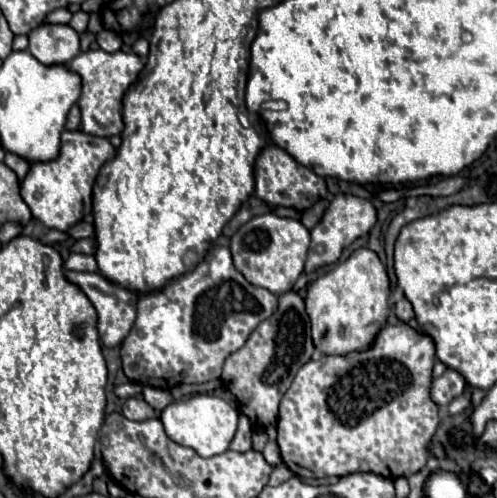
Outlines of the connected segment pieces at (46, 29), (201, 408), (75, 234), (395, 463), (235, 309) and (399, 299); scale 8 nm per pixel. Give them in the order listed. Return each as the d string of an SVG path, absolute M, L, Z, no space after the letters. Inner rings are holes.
M39 26L29 34L29 52L45 66L67 66L79 54L79 34L71 26Z
M197 394L189 400L173 402L161 412L161 422L165 426L167 436L187 448L193 448L199 456L209 458L223 454L229 448L229 442L237 430L237 410L229 406L225 400L213 394Z
M79 222L67 230L67 234L71 238L89 238L89 236L93 236L93 226L85 224L85 222Z
M385 324L367 350L305 362L279 404L277 444L285 466L303 478L373 472L395 480L419 472L429 458L427 446L439 424L439 408L429 396L433 362L435 346L431 346L431 338L423 338L419 330L407 324Z
M218 246L209 249L203 262L175 282L171 282L163 292L145 294L137 302L137 320L129 336L121 344L121 364L123 372L131 382L149 384L155 388L171 390L177 384L203 384L221 378L223 362L229 354L237 352L251 332L277 310L277 296L265 288L251 286L233 266L229 247Z
M399 290L393 292L393 302L395 302L395 316L399 318L399 322L409 322L413 318L413 310Z

